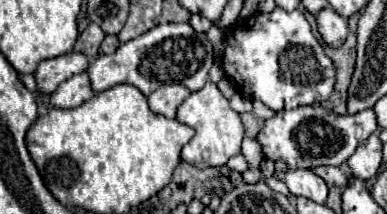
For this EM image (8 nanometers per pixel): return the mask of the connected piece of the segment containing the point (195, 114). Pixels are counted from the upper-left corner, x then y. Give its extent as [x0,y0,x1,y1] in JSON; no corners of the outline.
[176,83,244,169]

